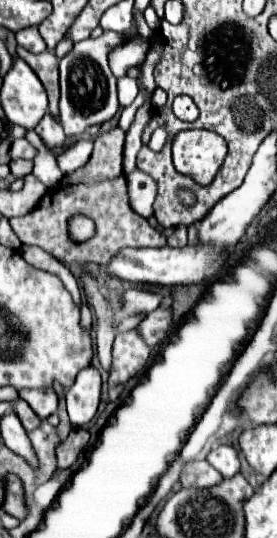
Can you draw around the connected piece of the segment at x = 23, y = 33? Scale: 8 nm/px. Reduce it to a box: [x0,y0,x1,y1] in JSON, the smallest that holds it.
[16,26,46,54]

